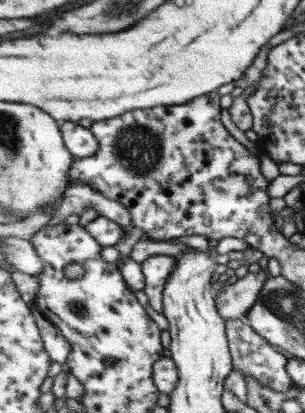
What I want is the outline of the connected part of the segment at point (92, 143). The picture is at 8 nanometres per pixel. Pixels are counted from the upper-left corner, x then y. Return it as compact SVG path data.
M70 120L61 123L61 132L65 146L75 158L93 156L99 150L99 143L91 128L84 128L76 121Z

